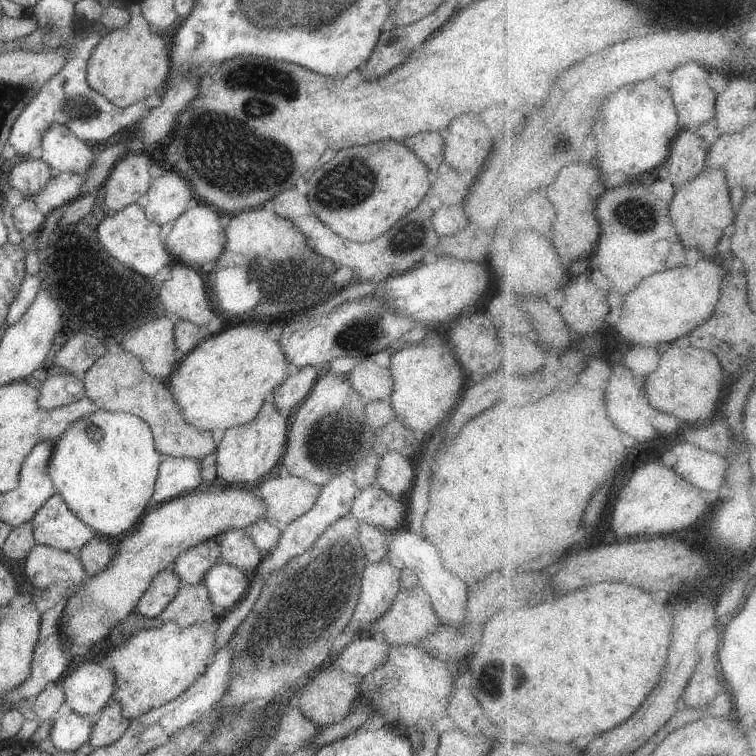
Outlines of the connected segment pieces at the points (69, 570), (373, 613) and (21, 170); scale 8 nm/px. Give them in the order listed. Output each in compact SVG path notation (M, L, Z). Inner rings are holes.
M42 544L34 545L24 560L24 574L34 587L48 590L58 585L79 586L87 576L81 560L72 553Z
M391 561L367 562L361 578L359 600L353 612L354 618L371 626L380 616L384 616L401 589L398 580L398 568Z
M28 156L12 168L9 182L24 197L36 196L54 175L51 166L42 159L36 160Z

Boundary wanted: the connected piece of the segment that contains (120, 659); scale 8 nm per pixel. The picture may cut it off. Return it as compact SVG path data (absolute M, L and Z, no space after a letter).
M170 621L162 628L134 632L130 640L107 654L107 661L115 674L116 688L113 701L93 719L88 744L95 749L116 744L130 726L131 719L160 708L186 692L212 664L218 649L214 632L203 624L181 627Z

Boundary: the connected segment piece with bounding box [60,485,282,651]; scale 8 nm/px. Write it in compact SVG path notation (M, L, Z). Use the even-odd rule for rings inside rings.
M227 485L218 490L202 490L202 492L196 490L196 492L186 493L184 496L177 496L168 502L163 502L158 510L146 512L142 520L136 524L136 528L134 527L134 532L130 531L130 534L126 534L120 540L119 552L115 551L116 555L112 557L108 568L93 576L88 584L81 585L78 592L73 592L68 597L68 604L60 618L60 634L65 645L76 651L79 646L88 649L106 640L110 631L133 612L138 600L150 588L156 575L170 567L179 554L198 544L215 539L222 532L234 529L245 529L263 556L276 550L282 529L281 526L266 519L266 504L258 496L256 486L231 488Z

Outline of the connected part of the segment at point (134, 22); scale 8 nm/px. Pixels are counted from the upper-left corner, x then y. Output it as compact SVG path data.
M132 2L128 6L128 22L125 22L122 28L100 37L88 60L85 74L88 84L117 107L126 108L154 94L162 94L172 77L168 46L170 40L150 28L141 8L139 2Z

